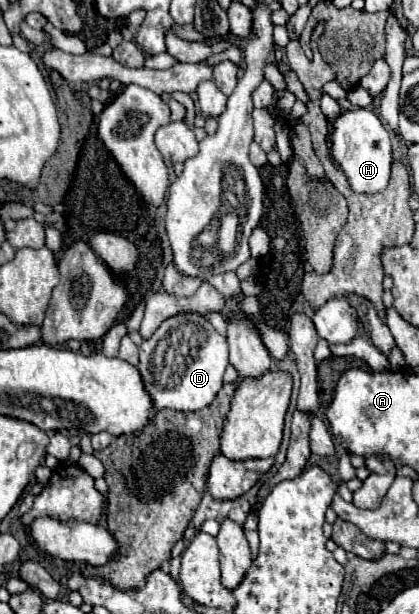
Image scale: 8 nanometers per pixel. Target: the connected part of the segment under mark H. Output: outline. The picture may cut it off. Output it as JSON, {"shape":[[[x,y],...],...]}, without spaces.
{"shape":[[[365,108],[341,110],[333,120],[333,126],[329,132],[329,150],[331,150],[333,162],[347,176],[347,182],[353,192],[377,194],[385,190],[385,186],[389,184],[391,164],[393,164],[391,136],[371,110],[365,110]]]}

